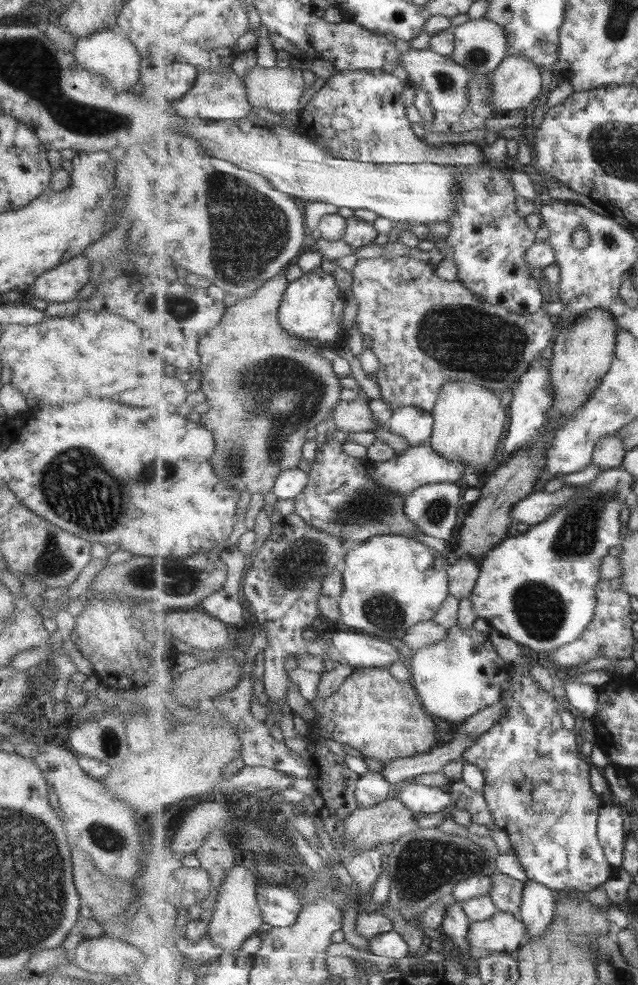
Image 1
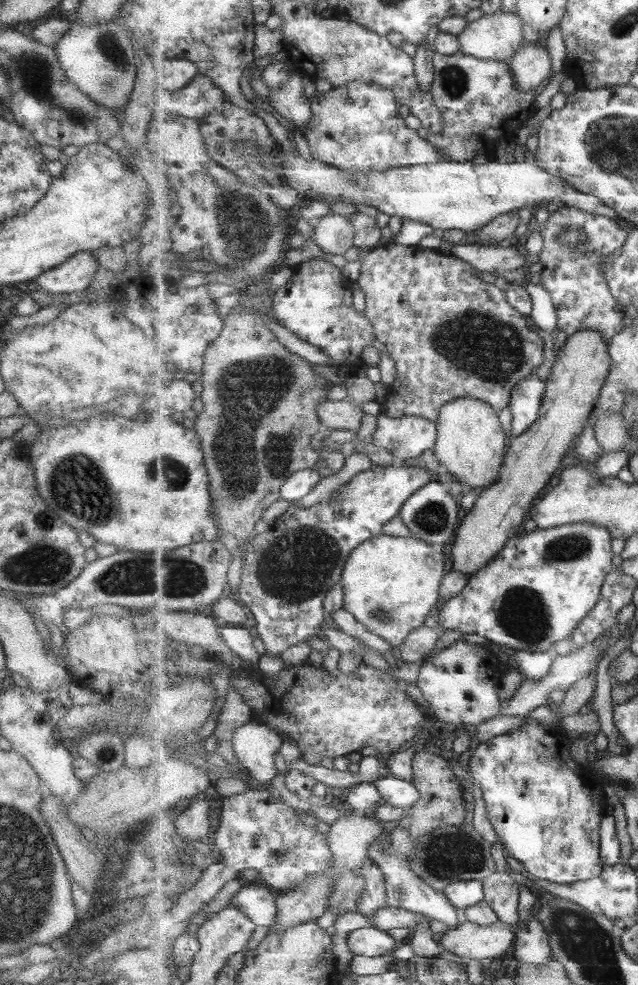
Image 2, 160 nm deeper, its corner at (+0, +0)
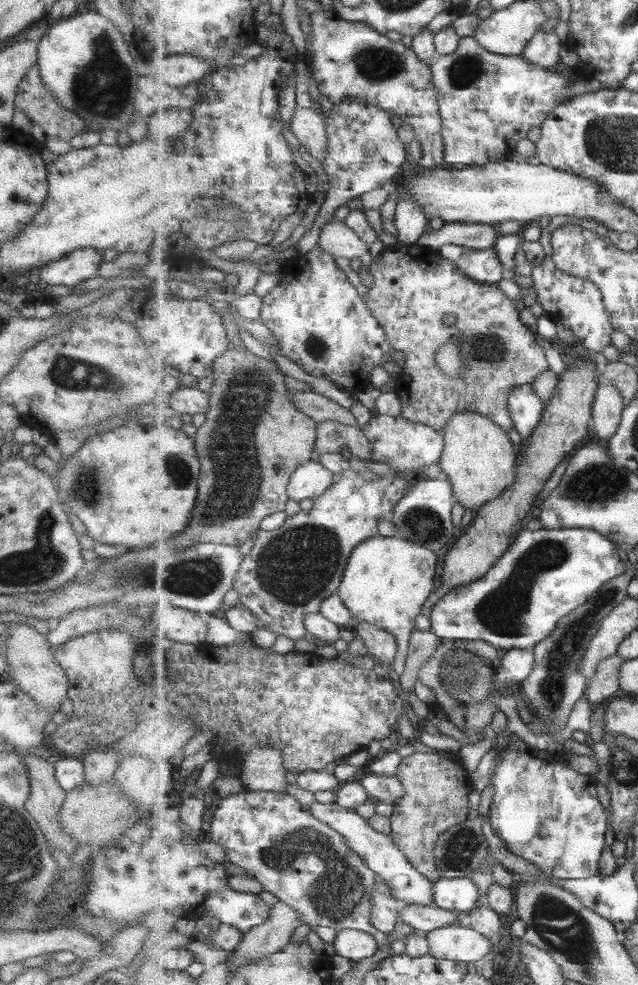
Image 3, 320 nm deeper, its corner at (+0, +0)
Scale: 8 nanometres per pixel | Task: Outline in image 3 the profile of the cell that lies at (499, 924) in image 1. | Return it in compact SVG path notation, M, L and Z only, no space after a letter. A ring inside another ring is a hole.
M460 924L438 928L426 934L430 953L445 960L477 963L491 952L491 941L481 932Z

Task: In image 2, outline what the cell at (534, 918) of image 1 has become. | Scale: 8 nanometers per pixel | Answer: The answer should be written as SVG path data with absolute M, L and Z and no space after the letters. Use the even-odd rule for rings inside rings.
M532 912L527 925L519 923L514 943L518 960L528 964L547 964L554 959L547 932Z

